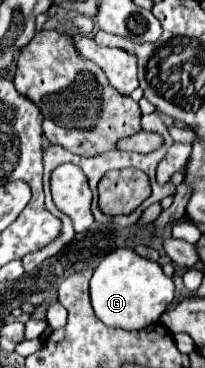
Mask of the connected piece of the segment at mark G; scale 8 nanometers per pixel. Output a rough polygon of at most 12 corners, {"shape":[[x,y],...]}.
{"shape":[[115,249],[93,271],[95,315],[145,329],[173,301],[155,261]]}

